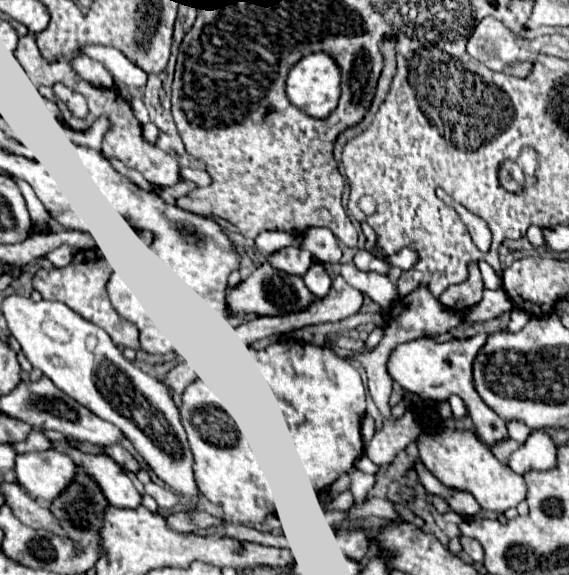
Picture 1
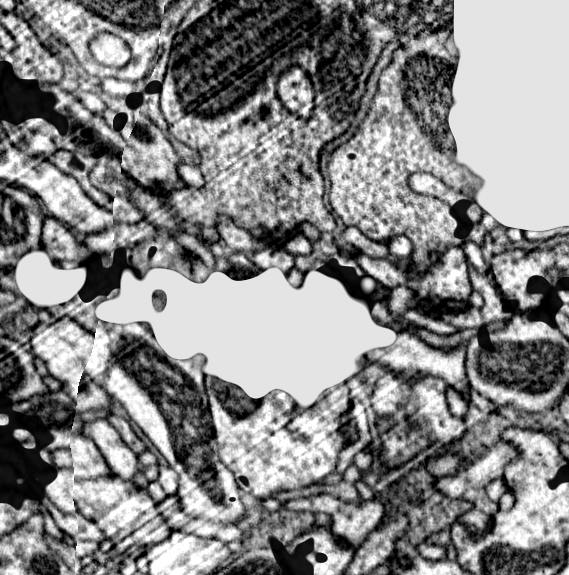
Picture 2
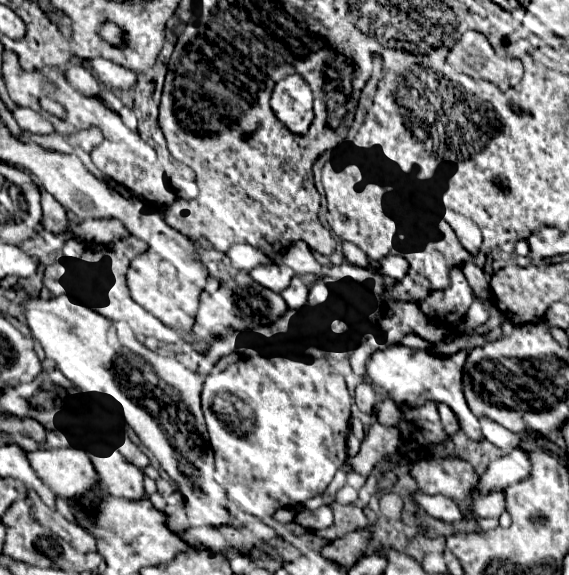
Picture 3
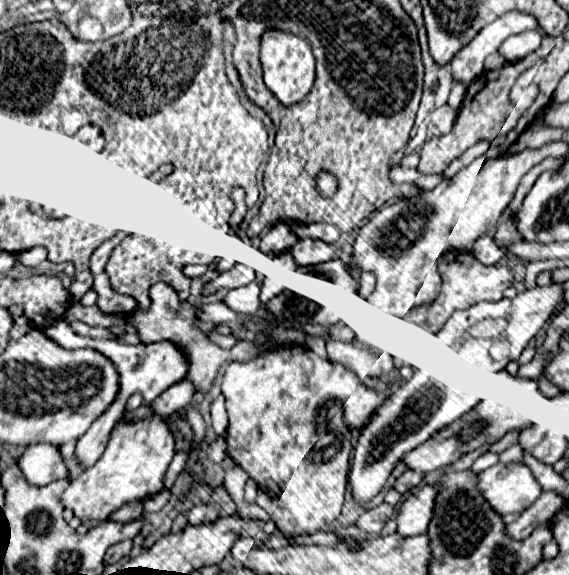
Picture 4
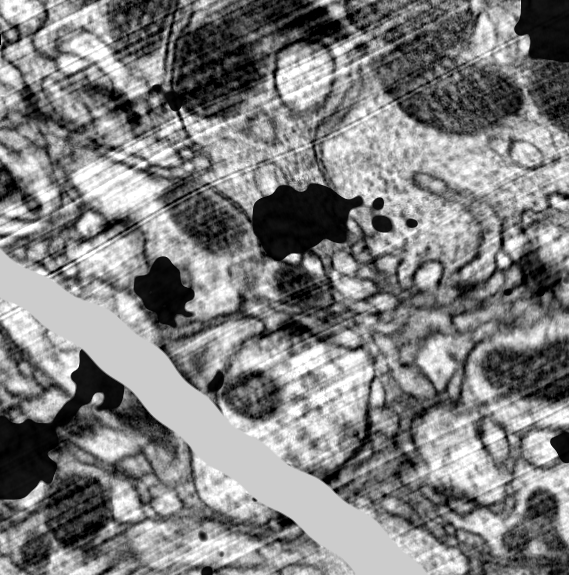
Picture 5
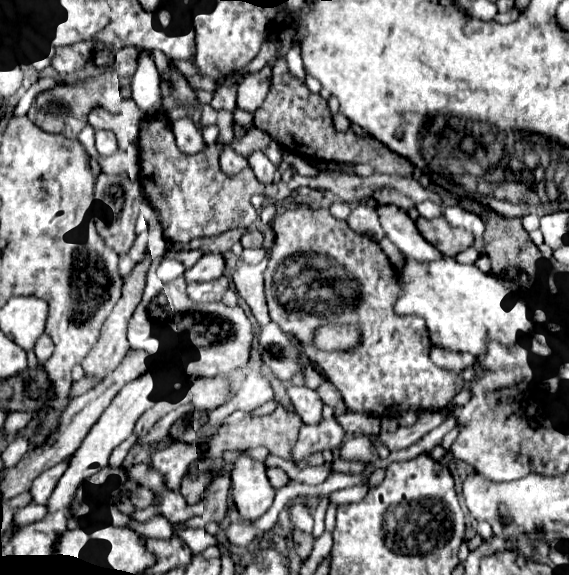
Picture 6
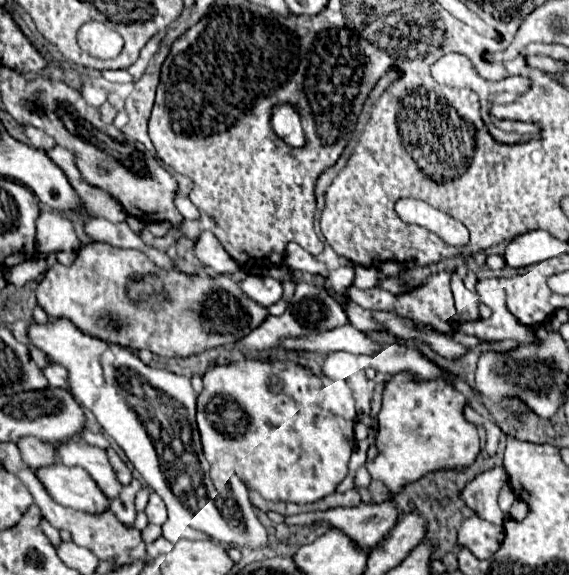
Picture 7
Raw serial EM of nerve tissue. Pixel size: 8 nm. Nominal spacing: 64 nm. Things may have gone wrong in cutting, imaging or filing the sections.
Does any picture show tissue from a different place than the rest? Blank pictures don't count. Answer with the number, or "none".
6

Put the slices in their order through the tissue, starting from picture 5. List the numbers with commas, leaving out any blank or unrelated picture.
5, 4, 1, 3, 2, 7

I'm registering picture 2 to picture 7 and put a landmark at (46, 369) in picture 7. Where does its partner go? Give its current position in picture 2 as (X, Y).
(54, 378)

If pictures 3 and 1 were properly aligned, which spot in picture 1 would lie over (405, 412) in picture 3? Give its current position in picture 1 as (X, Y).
(418, 404)

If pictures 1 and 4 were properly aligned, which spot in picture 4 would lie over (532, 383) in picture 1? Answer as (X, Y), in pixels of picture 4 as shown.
(52, 395)

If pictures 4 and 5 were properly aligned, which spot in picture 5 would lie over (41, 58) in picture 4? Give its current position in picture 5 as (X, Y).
(561, 86)

